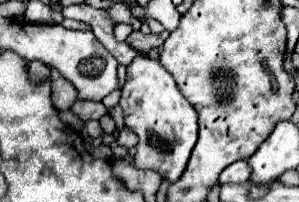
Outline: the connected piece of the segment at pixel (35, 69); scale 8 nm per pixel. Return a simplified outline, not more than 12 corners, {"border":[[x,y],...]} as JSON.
{"border":[[40,61],[28,65],[30,80],[41,82],[50,77],[50,70]]}

